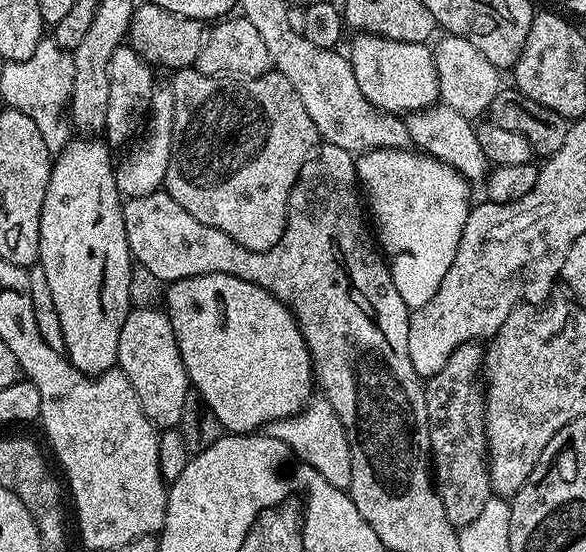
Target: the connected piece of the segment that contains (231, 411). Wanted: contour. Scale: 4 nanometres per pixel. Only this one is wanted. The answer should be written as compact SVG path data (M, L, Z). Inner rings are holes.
M204 273L168 282L163 309L175 331L189 384L211 407L222 430L233 435L253 433L260 425L300 413L314 396L315 370L301 328L290 309L263 287L226 273Z

